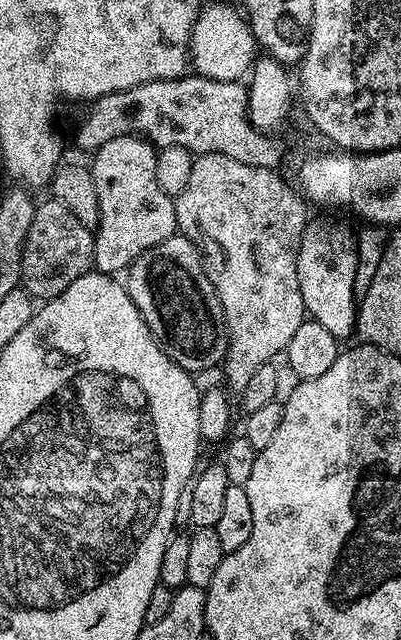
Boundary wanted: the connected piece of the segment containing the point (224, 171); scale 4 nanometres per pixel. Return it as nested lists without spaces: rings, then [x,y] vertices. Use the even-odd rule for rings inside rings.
[[[201,153],[193,160],[193,171],[189,171],[189,183],[185,183],[185,191],[181,191],[174,197],[178,232],[189,238],[199,248],[203,270],[209,283],[214,287],[217,299],[223,308],[223,322],[227,324],[227,356],[224,357],[221,368],[226,388],[235,395],[238,395],[249,384],[249,375],[253,375],[253,371],[257,371],[257,367],[274,362],[276,360],[274,357],[278,353],[280,356],[286,350],[289,339],[293,339],[297,327],[301,327],[301,323],[305,320],[301,287],[297,283],[297,251],[301,247],[301,235],[309,220],[309,212],[307,213],[309,205],[294,188],[292,189],[283,182],[282,175],[275,169],[257,167],[249,163],[237,163],[237,159],[229,159],[229,155],[221,155],[220,153]]]

